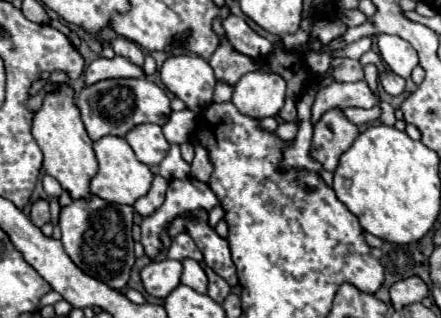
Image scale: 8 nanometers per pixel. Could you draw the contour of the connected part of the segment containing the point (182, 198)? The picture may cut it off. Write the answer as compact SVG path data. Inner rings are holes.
M193 177L171 181L165 203L155 213L143 217L143 221L141 221L143 223L141 243L145 247L145 255L153 259L161 251L163 245L159 241L159 233L171 219L175 219L177 215L181 215L185 211L213 209L215 205L219 205L219 199L207 183L193 179Z

